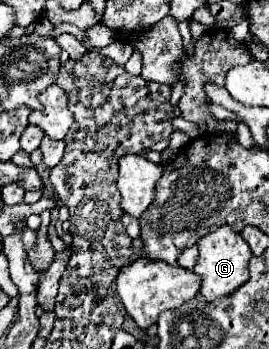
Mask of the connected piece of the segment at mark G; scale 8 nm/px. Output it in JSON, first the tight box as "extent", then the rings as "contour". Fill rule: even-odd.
{"extent":[194,226,252,302],"contour":[[[220,226],[218,230],[206,234],[204,238],[198,240],[198,262],[194,266],[194,272],[202,278],[202,288],[200,292],[204,294],[206,302],[222,298],[226,294],[232,294],[242,282],[248,278],[248,260],[252,258],[250,248],[242,240],[242,236],[230,226]]]}

